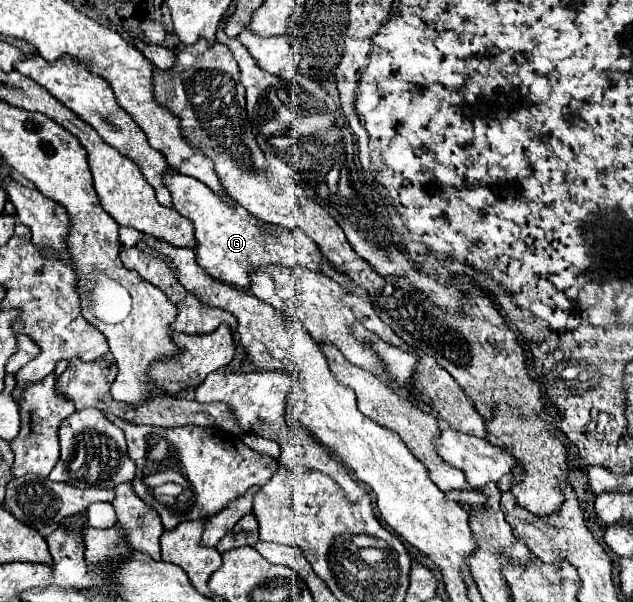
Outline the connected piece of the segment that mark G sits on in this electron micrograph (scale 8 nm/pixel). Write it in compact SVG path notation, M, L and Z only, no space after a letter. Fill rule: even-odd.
M173 171L163 173L163 183L171 193L173 209L193 221L195 237L199 241L195 259L213 279L233 283L237 287L249 287L249 271L269 263L283 263L289 267L303 265L313 271L321 271L321 251L301 231L285 235L279 226L266 223L249 213L244 207L225 197L215 195L205 183L195 177L179 175ZM269 232L281 232L269 233Z

